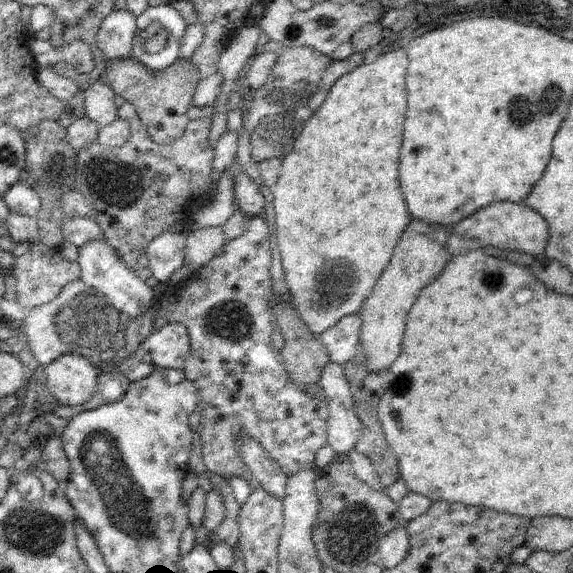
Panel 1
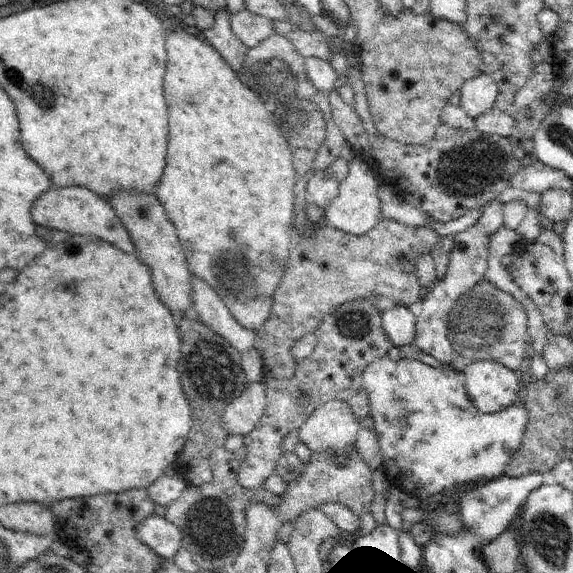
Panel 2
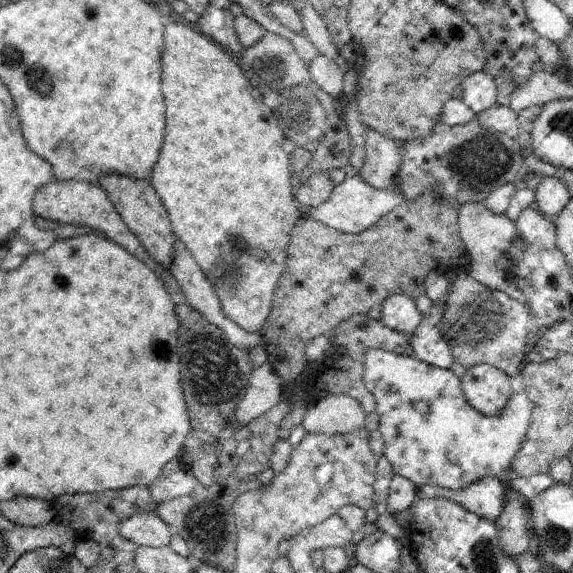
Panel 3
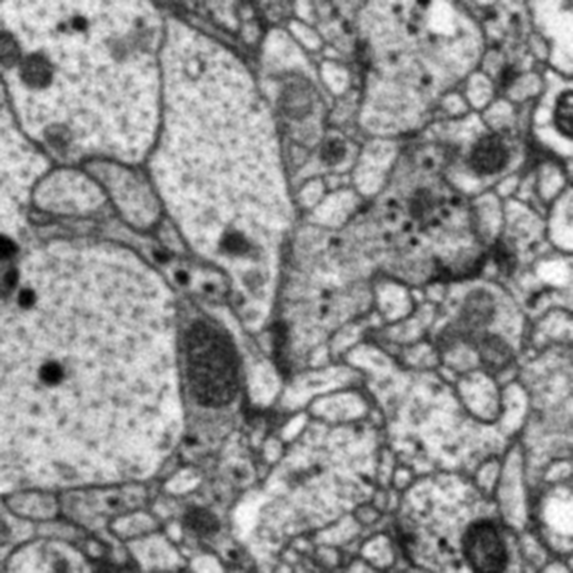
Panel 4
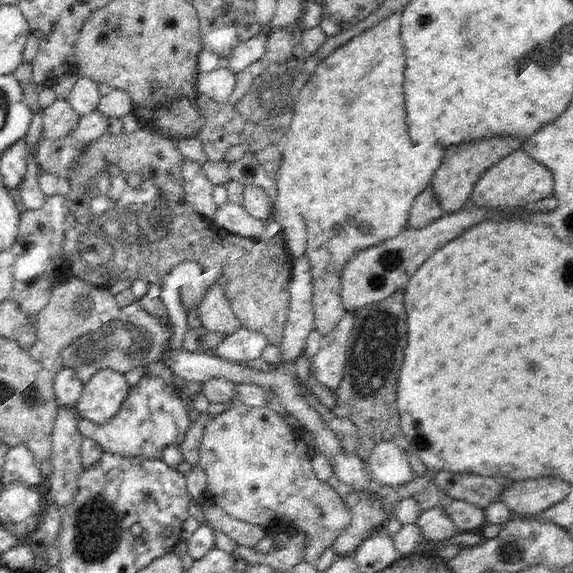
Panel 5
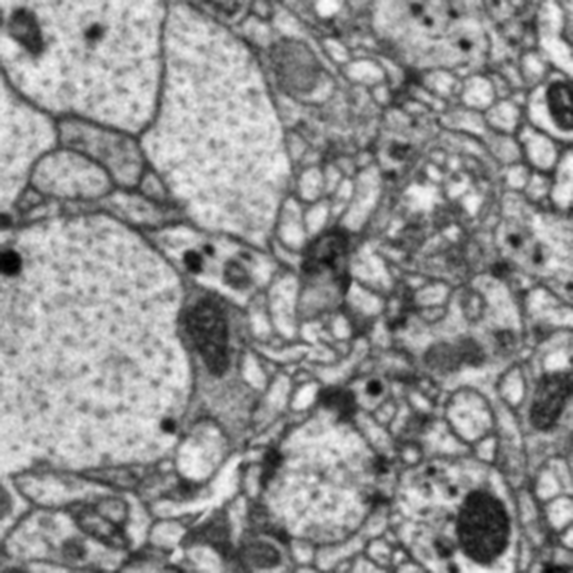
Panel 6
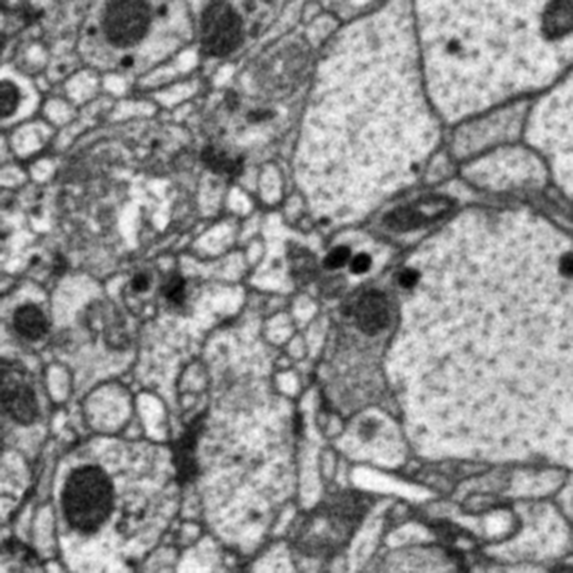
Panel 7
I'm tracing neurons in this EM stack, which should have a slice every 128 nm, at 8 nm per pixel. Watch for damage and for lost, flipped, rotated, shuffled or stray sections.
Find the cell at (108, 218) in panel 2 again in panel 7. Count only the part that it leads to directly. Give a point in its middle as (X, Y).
(510, 168)

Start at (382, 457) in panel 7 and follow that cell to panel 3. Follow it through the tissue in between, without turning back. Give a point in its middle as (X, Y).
(179, 484)

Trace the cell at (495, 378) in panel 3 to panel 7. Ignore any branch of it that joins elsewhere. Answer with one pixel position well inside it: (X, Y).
(109, 407)

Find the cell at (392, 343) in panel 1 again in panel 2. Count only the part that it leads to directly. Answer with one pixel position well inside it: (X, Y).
(158, 247)

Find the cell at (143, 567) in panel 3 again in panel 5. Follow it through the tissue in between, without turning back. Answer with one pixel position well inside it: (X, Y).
(436, 526)

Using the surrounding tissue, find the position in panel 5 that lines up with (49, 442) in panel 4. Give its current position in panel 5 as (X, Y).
(532, 436)

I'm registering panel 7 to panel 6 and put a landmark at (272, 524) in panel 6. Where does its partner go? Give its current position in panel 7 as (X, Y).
(299, 511)

